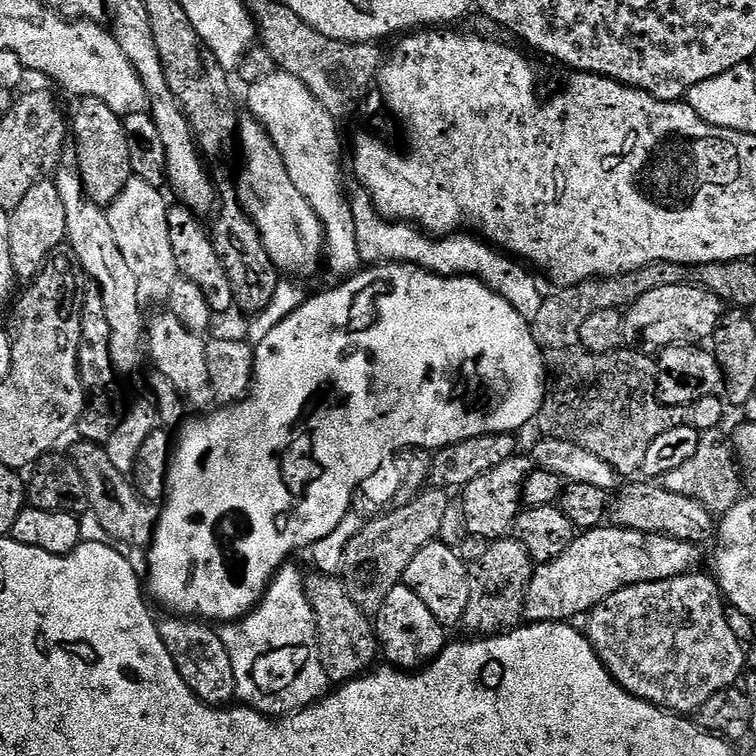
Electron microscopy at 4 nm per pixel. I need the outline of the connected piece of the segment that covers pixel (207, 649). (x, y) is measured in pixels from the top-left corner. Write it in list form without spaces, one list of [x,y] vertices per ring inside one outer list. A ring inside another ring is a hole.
[[[175,614],[165,615],[165,620],[159,621],[160,640],[166,646],[170,658],[174,658],[174,666],[178,674],[182,674],[182,682],[190,686],[190,690],[209,706],[228,706],[233,703],[236,696],[236,683],[234,682],[234,670],[230,666],[230,654],[226,654],[226,646],[222,646],[222,638],[219,631],[211,623],[201,622],[196,618],[185,618]]]

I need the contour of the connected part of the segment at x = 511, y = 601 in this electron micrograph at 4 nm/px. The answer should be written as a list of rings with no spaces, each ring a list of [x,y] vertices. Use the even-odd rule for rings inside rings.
[[[513,538],[493,541],[486,552],[469,567],[470,593],[461,620],[469,635],[478,638],[497,636],[514,628],[523,617],[525,594],[534,571],[529,550]]]

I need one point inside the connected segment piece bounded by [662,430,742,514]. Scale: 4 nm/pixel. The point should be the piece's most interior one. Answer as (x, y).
(713, 477)

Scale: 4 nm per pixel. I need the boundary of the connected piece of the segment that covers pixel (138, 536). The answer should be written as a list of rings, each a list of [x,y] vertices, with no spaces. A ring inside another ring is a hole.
[[[80,442],[74,453],[76,468],[87,484],[89,507],[95,512],[103,530],[109,534],[111,541],[130,546],[147,547],[155,536],[159,509],[141,498],[135,485],[116,468],[107,449],[94,442]]]

